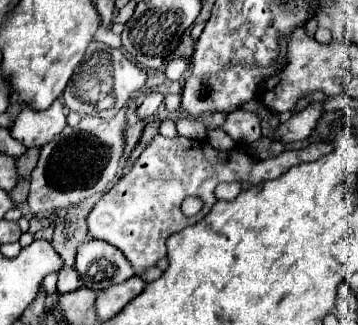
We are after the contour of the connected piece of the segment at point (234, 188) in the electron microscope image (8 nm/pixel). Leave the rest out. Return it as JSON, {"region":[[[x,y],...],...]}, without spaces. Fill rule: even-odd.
{"region":[[[232,182],[232,183],[220,183],[223,184],[222,187],[226,187],[228,189],[228,192],[220,192],[220,191],[215,191],[214,194],[218,200],[234,200],[236,196],[240,193],[241,191],[241,184],[238,182]]]}

